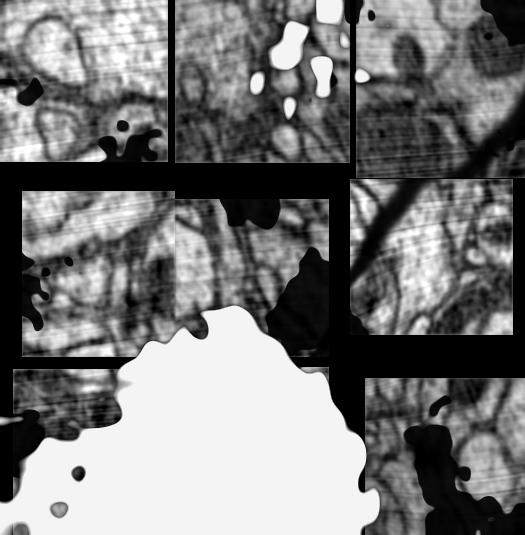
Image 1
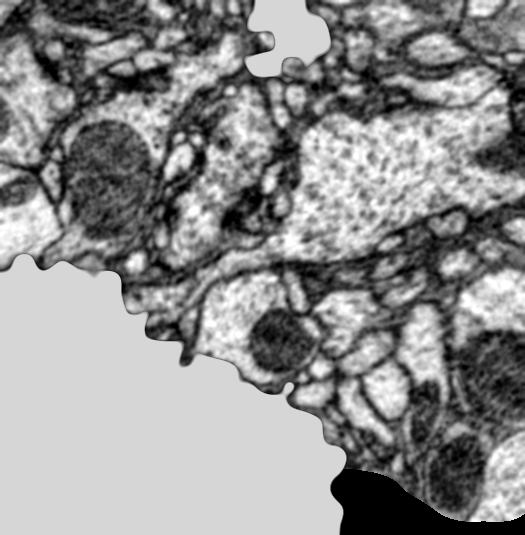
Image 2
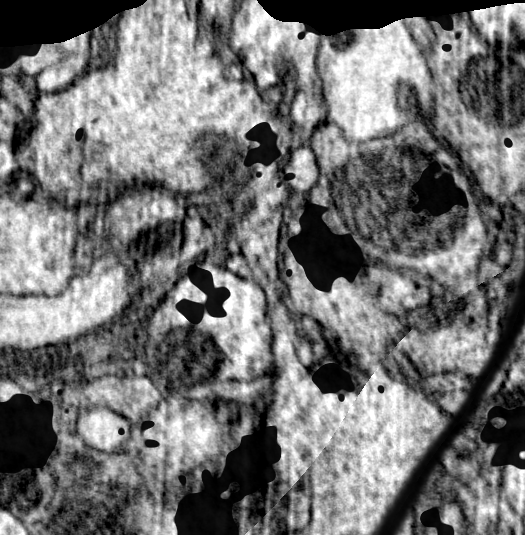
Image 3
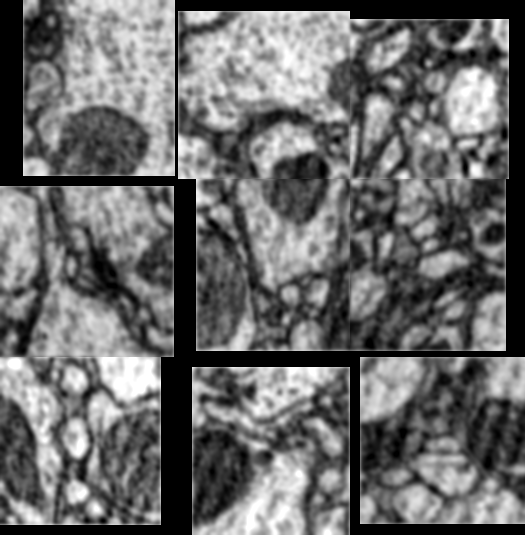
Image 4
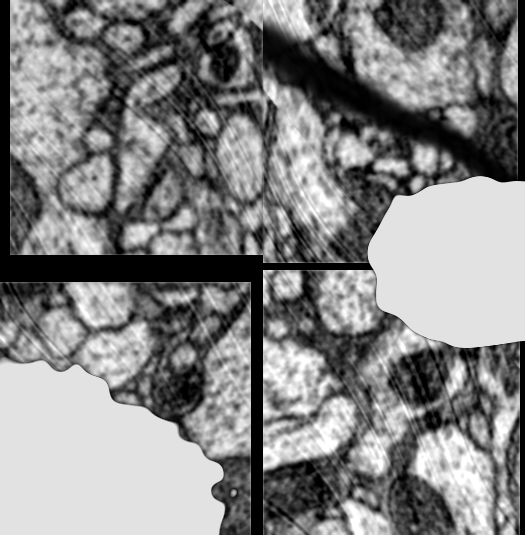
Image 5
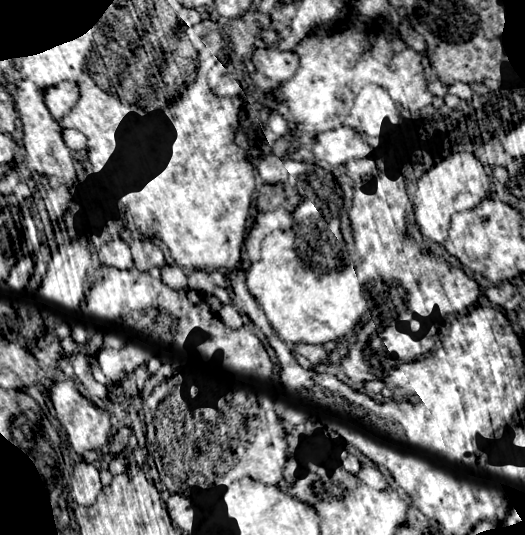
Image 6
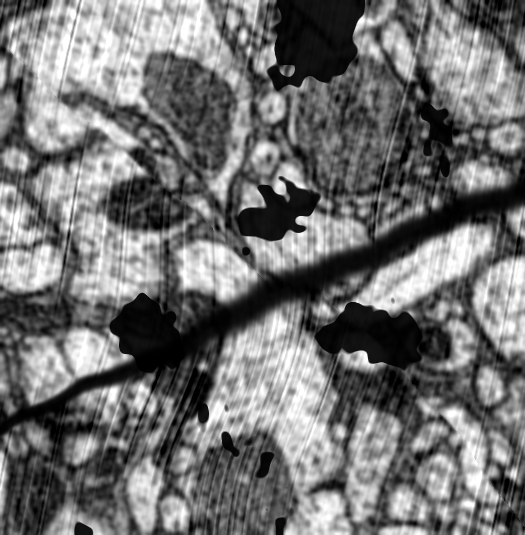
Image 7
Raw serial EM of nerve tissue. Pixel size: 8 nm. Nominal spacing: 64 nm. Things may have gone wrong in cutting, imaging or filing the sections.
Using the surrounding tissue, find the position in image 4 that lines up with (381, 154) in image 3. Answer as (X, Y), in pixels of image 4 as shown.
(143, 419)

